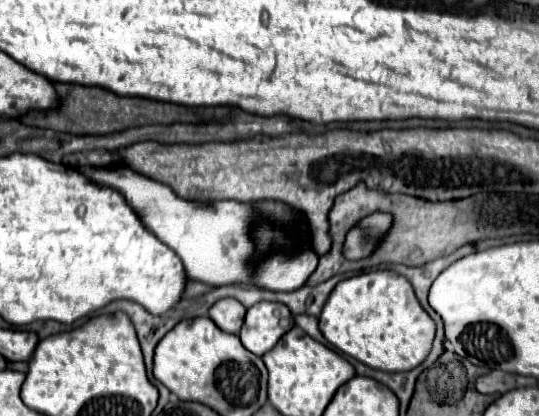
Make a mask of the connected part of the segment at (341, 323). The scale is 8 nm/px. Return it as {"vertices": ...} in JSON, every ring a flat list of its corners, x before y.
{"vertices":[[372,270,346,278,332,290,332,296,328,298,320,314,320,330,336,350,360,360,370,368,384,372,408,372,426,360,432,348,436,324,428,316,428,312,424,312,404,276,396,274,394,270]]}

